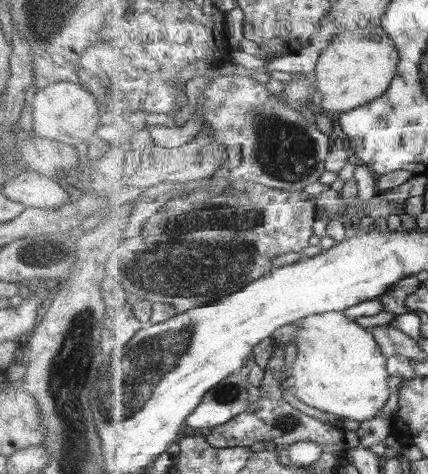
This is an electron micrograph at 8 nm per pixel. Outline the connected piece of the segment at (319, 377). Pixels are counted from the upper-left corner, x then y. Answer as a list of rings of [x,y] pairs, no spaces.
[[[343,312],[316,314],[297,322],[297,325],[299,335],[294,341],[299,344],[298,355],[291,368],[294,396],[310,406],[336,414],[342,420],[351,419],[361,424],[379,418],[392,398],[392,390],[390,390],[392,374],[389,371],[389,357],[385,355],[372,330],[364,328],[358,320]]]

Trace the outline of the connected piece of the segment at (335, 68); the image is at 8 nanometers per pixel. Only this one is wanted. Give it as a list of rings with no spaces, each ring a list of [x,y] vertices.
[[[384,27],[346,31],[338,34],[333,44],[330,44],[328,48],[323,50],[317,62],[317,67],[314,70],[319,80],[319,90],[324,96],[322,111],[328,114],[341,114],[353,111],[365,104],[382,98],[390,90],[390,87],[393,86],[393,80],[397,78],[400,60],[400,51]]]

